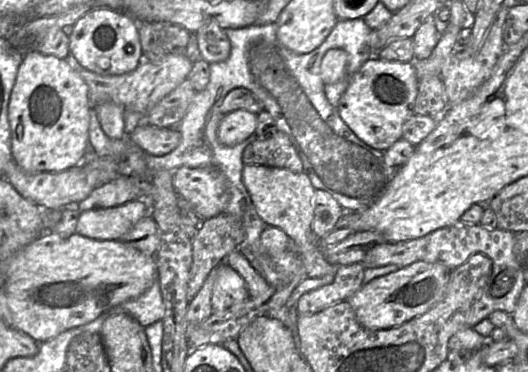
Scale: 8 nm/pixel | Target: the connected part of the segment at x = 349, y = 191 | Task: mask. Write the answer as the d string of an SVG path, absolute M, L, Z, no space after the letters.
M363 18L339 19L324 42L307 54L297 54L282 45L277 39L276 23L224 30L231 44L230 56L226 61L209 65L210 80L207 87L195 94L185 116L176 126L181 134L179 146L161 157L145 154L144 159L149 175L151 170L175 171L182 166L212 167L220 171L230 191L230 200L224 212L239 218L245 230L245 239L238 249L268 284L278 288L295 277L302 262L290 250L270 257L261 247L261 233L269 225L257 214L242 178L243 152L257 137L253 133L245 141L232 147L221 144L217 136L224 116L221 113L221 104L235 88L251 91L262 102L264 111L273 117L278 129L289 136L313 187L330 193L345 212L366 210L383 197L398 168L387 162L386 151L363 142L343 121L338 107L331 105L326 98L320 70L325 53L332 48L341 48L351 56L352 79L364 62L372 57L368 49L372 29Z

